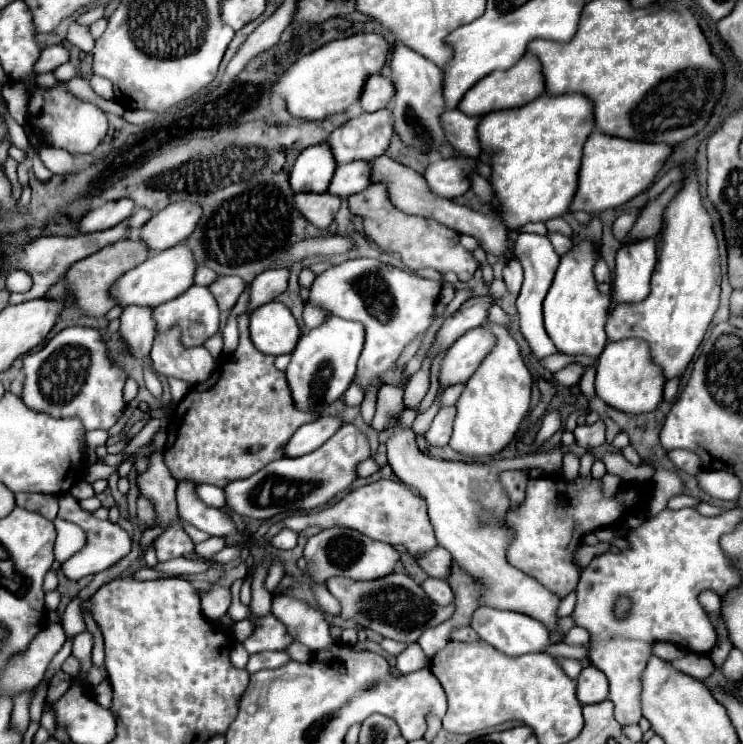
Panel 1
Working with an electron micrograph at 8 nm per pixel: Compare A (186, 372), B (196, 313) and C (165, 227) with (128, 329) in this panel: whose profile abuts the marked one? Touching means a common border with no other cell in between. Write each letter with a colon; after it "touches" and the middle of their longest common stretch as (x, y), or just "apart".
A: touches (151, 346)
B: touches (153, 321)
C: apart

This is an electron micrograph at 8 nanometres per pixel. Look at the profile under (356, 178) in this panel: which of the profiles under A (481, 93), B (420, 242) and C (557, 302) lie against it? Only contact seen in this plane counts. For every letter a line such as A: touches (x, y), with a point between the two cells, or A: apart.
A: apart
B: touches (358, 191)
C: apart

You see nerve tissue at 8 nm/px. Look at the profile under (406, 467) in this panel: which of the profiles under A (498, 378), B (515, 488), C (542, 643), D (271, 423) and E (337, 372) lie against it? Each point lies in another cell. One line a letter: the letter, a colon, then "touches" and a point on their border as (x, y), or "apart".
A: touches (478, 458)
B: touches (503, 486)
C: touches (521, 613)
D: apart
E: apart

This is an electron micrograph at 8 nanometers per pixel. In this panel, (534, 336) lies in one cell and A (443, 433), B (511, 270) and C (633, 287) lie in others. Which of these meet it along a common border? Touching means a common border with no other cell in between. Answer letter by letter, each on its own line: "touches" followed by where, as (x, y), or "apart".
A: apart
B: touches (523, 277)
C: apart

